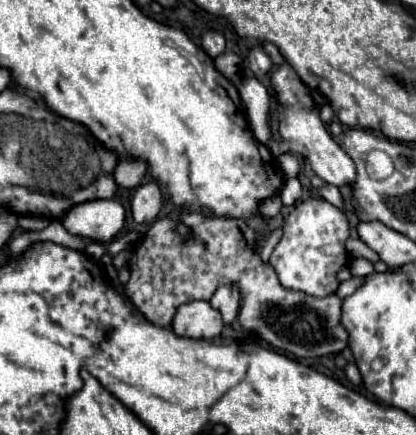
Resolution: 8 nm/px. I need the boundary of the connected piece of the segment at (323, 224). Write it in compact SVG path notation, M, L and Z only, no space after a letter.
M322 198L298 202L284 218L282 238L270 256L270 266L274 266L282 286L288 290L302 290L310 296L324 298L336 292L340 284L336 272L348 266L348 252L344 248L348 236L348 220L336 206Z

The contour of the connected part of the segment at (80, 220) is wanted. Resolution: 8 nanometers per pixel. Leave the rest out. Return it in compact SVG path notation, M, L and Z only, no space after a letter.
M116 200L82 202L70 208L70 214L62 214L60 222L70 232L70 224L76 224L74 234L88 238L102 238L104 244L114 238L126 222L126 210Z

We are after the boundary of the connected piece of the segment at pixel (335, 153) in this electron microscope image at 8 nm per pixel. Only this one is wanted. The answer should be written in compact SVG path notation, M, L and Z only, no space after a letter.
M284 62L276 72L272 72L270 80L272 80L272 88L276 94L276 104L278 104L278 112L280 112L278 114L278 132L284 140L282 150L306 156L310 160L312 170L328 184L334 184L334 186L352 184L354 176L356 176L354 162L328 134L324 122L320 120L320 108L316 106L308 86L300 82L294 68L288 62Z

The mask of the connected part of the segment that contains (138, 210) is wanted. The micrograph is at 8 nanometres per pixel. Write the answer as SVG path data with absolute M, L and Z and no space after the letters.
M146 182L142 186L136 188L134 196L132 196L132 216L138 224L146 222L146 224L152 224L162 208L162 202L164 202L164 194L162 194L162 188L158 186L158 182Z

